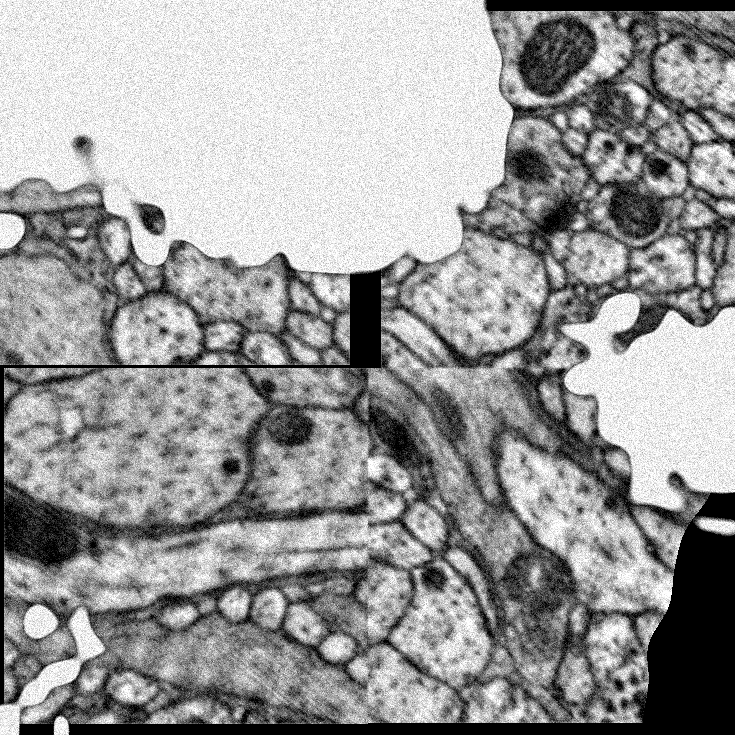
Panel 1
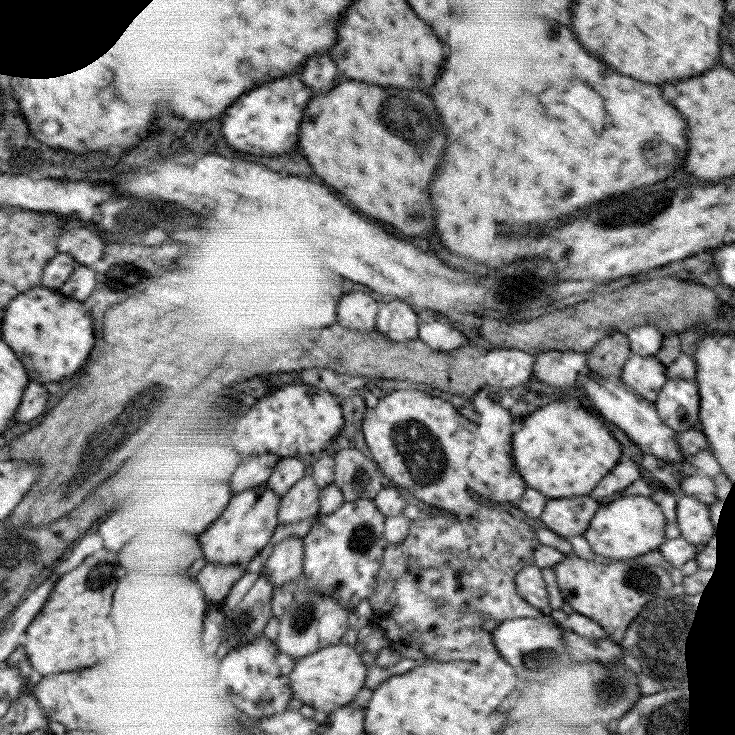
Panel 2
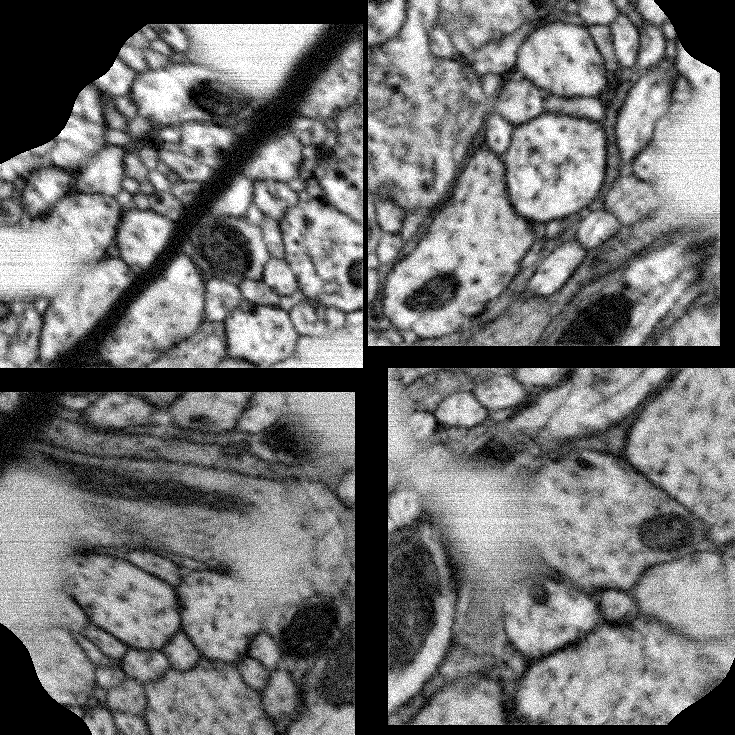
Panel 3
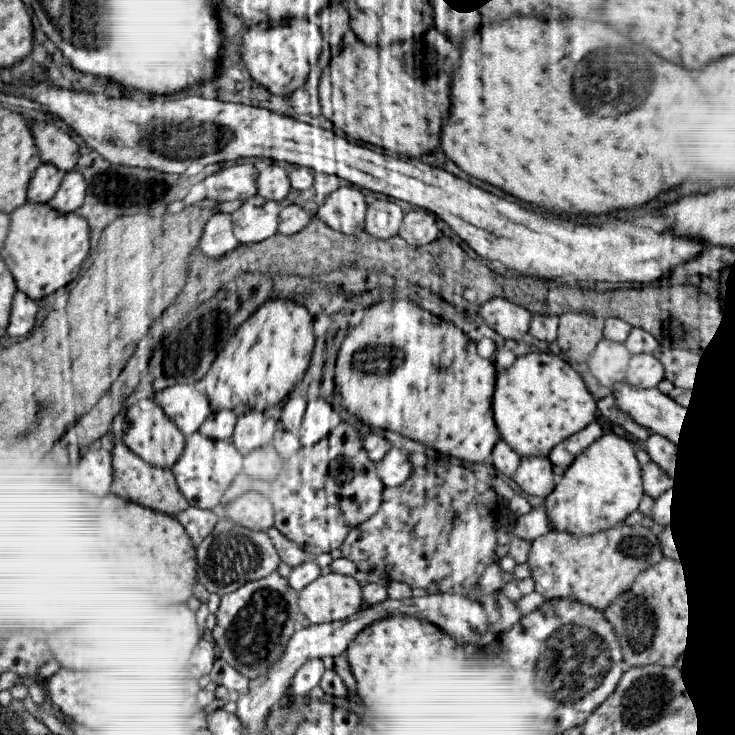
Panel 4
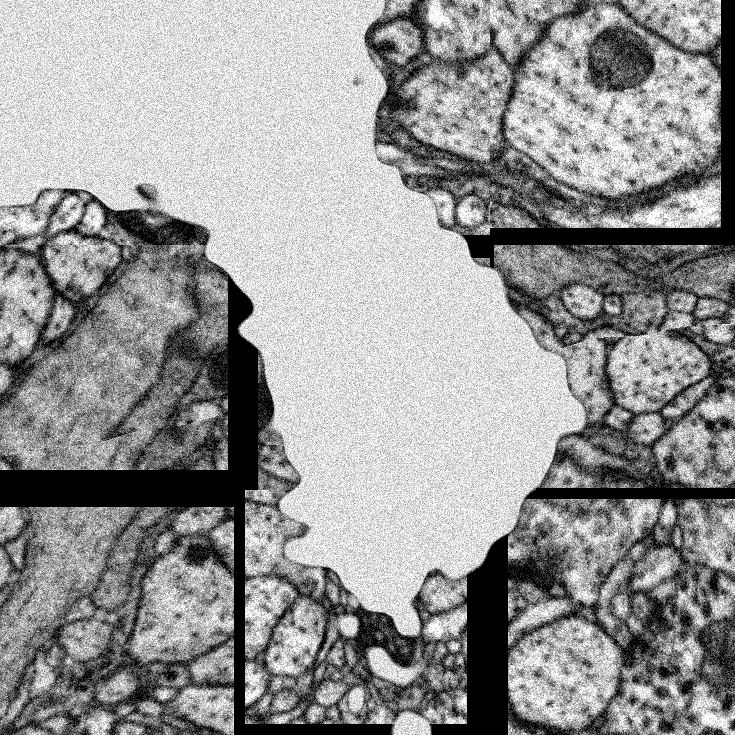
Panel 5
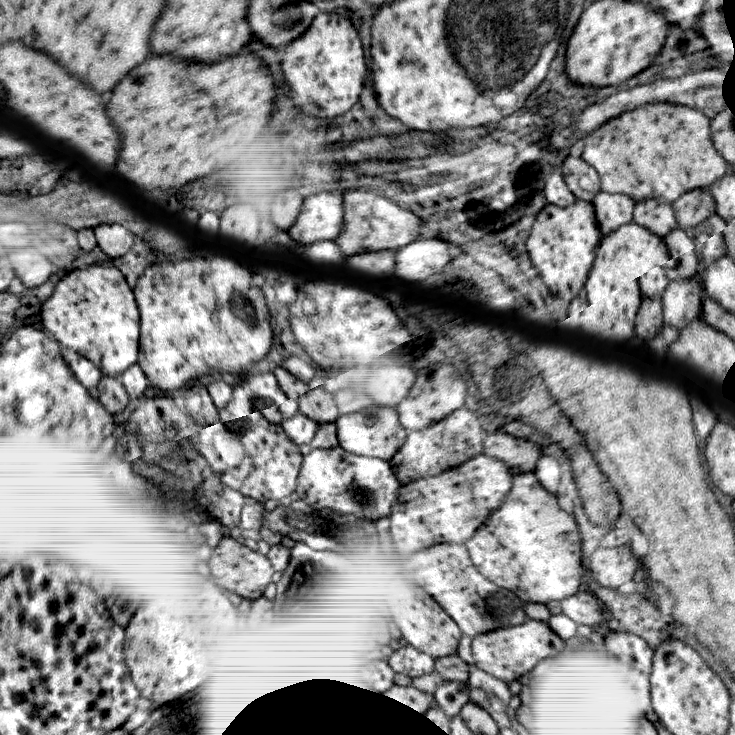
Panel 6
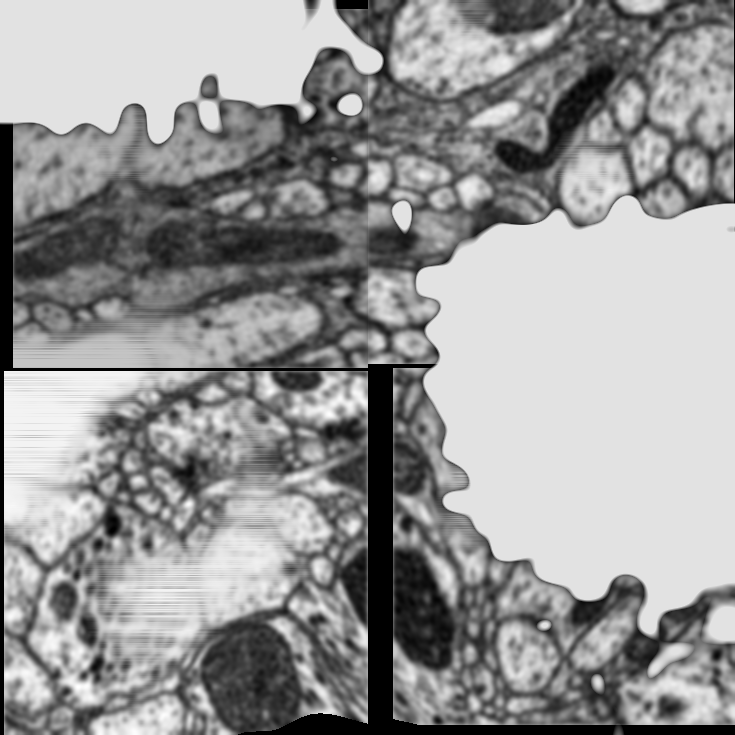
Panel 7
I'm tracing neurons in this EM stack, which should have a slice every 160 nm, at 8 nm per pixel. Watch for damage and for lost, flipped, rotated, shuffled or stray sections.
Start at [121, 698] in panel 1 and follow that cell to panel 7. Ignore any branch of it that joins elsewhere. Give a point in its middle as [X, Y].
[112, 308]

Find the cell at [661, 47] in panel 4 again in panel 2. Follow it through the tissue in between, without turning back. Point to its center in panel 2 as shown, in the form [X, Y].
[662, 27]

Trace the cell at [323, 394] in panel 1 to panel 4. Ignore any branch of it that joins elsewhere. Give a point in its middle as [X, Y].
[376, 16]

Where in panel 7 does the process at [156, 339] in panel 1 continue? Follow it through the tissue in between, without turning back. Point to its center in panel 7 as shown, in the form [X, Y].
[595, 201]

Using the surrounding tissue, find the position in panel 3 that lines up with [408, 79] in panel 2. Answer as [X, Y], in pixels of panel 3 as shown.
[676, 574]

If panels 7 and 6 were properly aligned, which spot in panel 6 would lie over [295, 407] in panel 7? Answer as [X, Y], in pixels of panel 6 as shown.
[222, 454]

